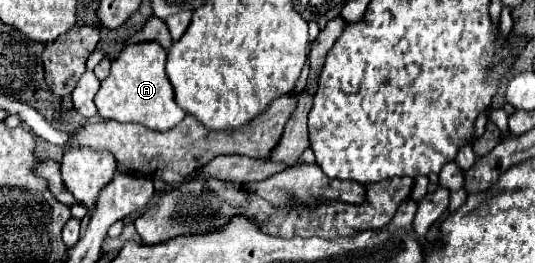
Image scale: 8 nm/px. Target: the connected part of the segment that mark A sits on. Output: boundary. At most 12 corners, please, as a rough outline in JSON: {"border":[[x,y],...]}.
{"border":[[136,43],[112,61],[94,103],[104,119],[168,131],[186,117],[166,49]]}

